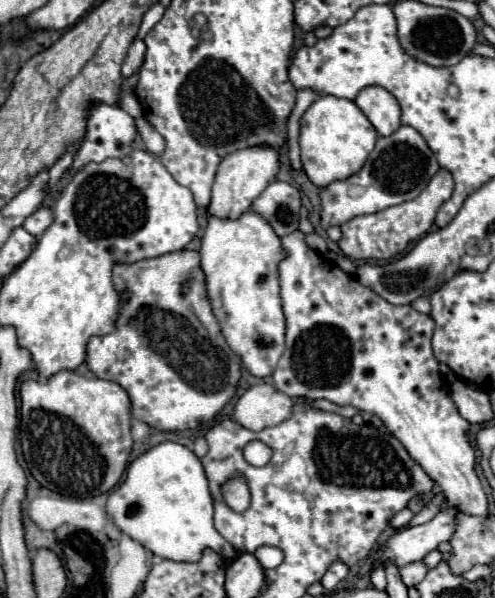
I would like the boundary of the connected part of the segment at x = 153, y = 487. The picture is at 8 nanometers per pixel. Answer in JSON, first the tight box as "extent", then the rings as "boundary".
{"extent":[107,441,237,561],"boundary":[[[163,441],[139,455],[127,467],[125,481],[109,495],[107,513],[123,533],[163,559],[197,561],[205,547],[227,561],[237,557],[233,545],[229,545],[213,527],[209,481],[201,461],[185,445]]]}

